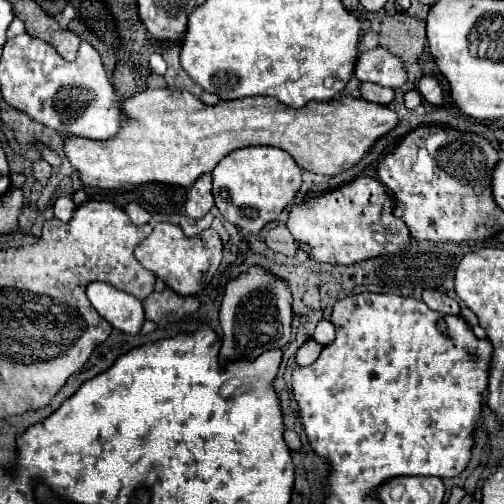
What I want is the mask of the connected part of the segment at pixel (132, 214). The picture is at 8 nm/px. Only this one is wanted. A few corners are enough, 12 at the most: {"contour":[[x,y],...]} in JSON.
{"contour":[[130,203],[126,213],[136,225],[150,221],[150,213],[138,203]]}

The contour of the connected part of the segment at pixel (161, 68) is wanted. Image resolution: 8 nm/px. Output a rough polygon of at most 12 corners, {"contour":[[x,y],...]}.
{"contour":[[161,54],[150,55],[149,64],[152,73],[164,75],[167,64]]}

